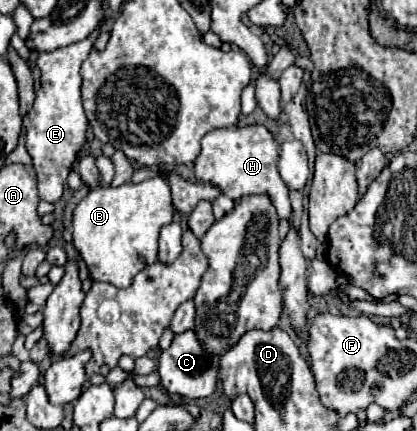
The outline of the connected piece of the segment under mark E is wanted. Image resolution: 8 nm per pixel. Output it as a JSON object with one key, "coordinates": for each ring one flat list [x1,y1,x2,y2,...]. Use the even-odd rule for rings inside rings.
{"coordinates":[[87,37,79,43,59,47,51,53,39,55,39,59,37,59,37,67,41,69,41,87,37,89,37,97,35,97,31,111,23,117,23,127,27,131,25,147,33,159,33,167,37,171,37,179,39,179,39,197,43,201,49,201,49,203,57,203,61,199,63,185,65,185,67,175,73,167,73,161,86,142,86,131,89,123,85,113,83,113,83,105,81,105,81,73,79,73,79,69,81,69,81,63,87,59,91,49,93,49,93,39]]}

